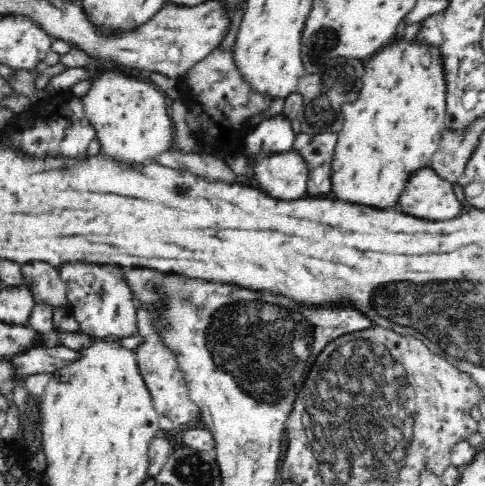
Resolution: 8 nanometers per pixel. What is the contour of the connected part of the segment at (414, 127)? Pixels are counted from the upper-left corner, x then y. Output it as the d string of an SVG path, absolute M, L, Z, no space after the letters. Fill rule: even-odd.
M400 34L392 39L386 47L376 51L372 58L364 62L364 78L359 96L354 102L339 104L344 115L343 128L337 136L333 155L331 196L362 202L368 206L386 206L394 204L394 198L406 184L410 170L430 167L432 154L440 144L440 130L444 128L446 114L446 71L442 47L418 41L414 38L403 38Z

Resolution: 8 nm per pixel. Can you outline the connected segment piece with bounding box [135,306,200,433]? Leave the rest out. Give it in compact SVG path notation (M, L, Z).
M137 306L137 312L137 334L140 334L140 336L144 338L144 342L135 349L138 365L139 368L141 368L141 374L145 379L146 385L153 395L154 408L156 408L156 412L159 414L159 427L166 431L166 433L170 433L173 430L179 430L180 424L190 422L190 420L194 420L196 416L200 416L200 407L198 407L198 403L190 399L186 380L179 370L176 358L168 351L168 348L161 343L159 336L155 334L155 328L153 328L153 324L151 324L151 318L149 314L147 314L147 310L143 310L143 308Z

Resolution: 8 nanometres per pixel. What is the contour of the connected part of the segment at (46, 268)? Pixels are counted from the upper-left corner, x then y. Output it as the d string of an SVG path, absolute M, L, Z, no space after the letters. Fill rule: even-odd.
M30 261L21 265L23 282L31 289L35 302L44 302L52 307L68 307L66 283L60 277L58 267L44 261Z

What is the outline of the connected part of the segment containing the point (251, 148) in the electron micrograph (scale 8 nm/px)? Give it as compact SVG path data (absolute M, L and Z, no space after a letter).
M282 113L261 122L253 132L244 136L244 155L251 159L260 152L278 154L294 149L296 133L292 127L293 122Z

